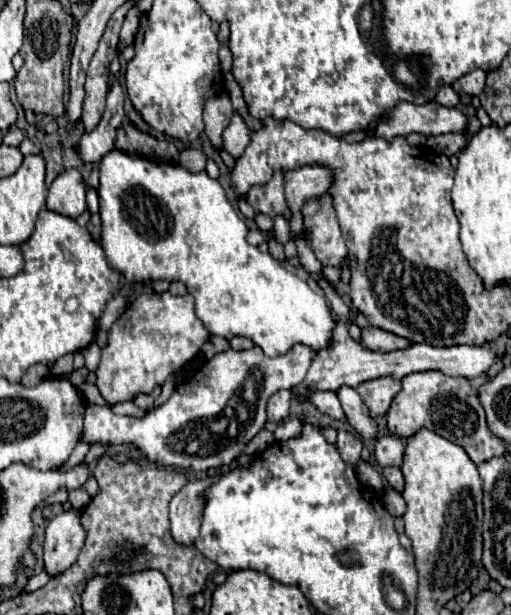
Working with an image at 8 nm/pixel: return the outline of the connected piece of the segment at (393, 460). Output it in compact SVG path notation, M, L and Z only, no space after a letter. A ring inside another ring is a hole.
M392 435L380 437L374 447L374 457L380 467L386 467L386 465L400 467L402 455L404 455L404 441L398 437L392 437Z

